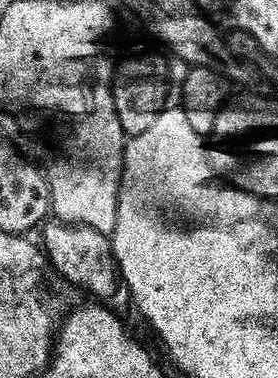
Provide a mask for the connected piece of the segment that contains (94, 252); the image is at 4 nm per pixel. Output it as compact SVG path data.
M59 220L45 221L43 230L42 249L48 266L52 265L70 285L77 286L80 290L88 289L96 297L93 299L109 307L129 305L128 287L121 279L120 267L112 251L109 235L98 232L98 228Z

